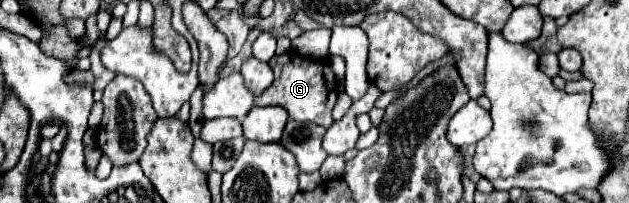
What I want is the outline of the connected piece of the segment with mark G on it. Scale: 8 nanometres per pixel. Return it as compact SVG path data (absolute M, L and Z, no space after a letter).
M287 51L283 55L275 55L269 61L275 81L269 89L265 89L263 95L255 99L257 107L267 107L267 105L281 105L287 109L289 117L293 121L311 121L323 127L331 125L331 109L337 101L337 89L327 83L325 79L325 65L319 59L305 59L293 51Z

